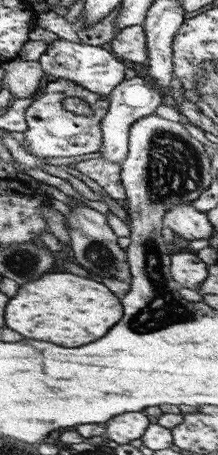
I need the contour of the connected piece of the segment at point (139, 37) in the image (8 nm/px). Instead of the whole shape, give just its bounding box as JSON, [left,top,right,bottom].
[107,25,147,67]

